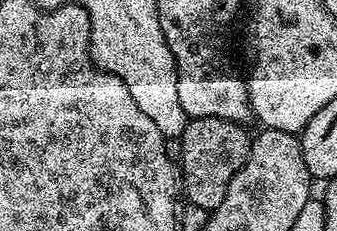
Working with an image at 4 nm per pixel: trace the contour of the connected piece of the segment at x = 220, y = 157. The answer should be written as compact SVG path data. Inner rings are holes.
M197 118L188 119L183 135L177 141L179 156L177 152L177 164L181 169L181 192L187 195L187 200L195 208L200 208L203 214L209 214L217 206L221 206L225 194L229 190L229 182L241 170L241 166L247 164L247 159L251 153L252 137L247 136L248 129L241 124L234 124L225 118Z

